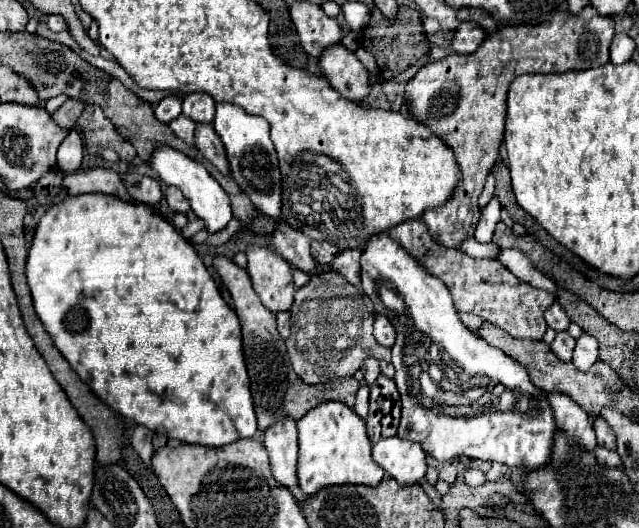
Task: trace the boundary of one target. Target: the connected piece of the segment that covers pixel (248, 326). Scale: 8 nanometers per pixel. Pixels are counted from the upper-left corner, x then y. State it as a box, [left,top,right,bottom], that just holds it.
[213,255,359,431]

